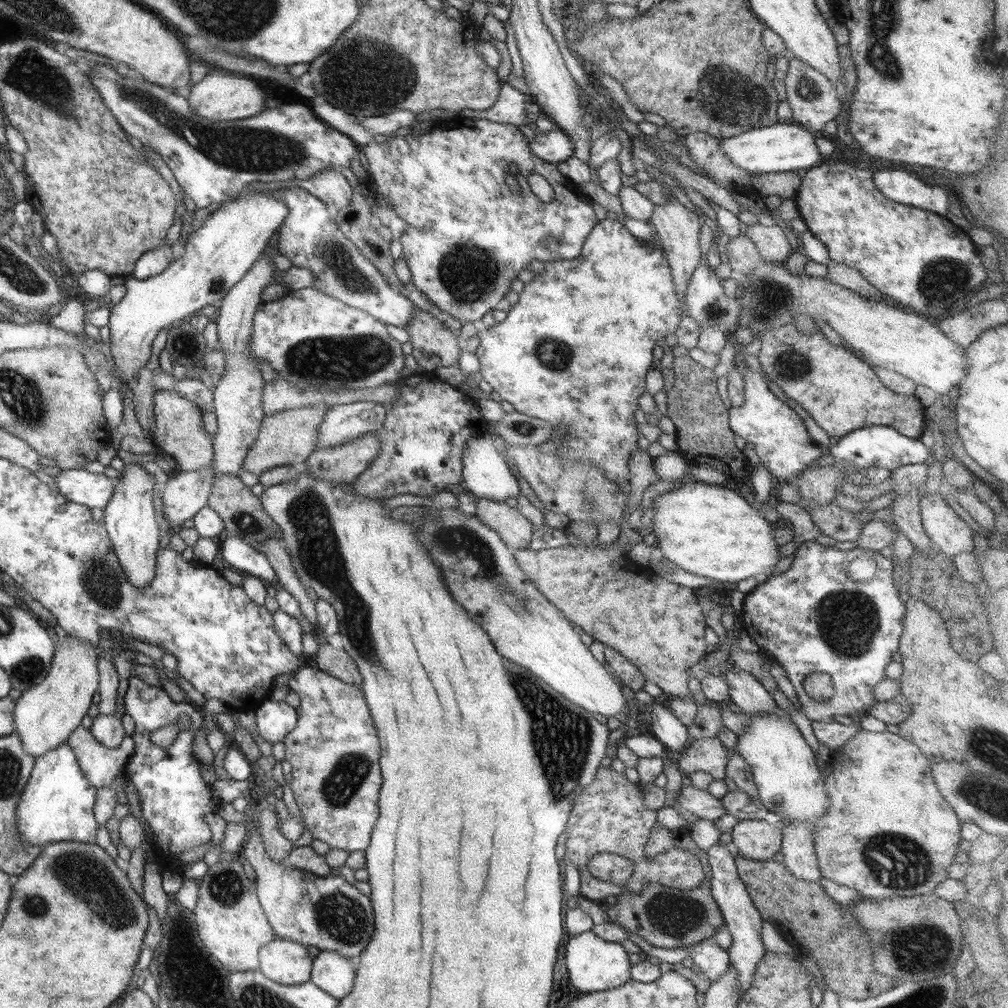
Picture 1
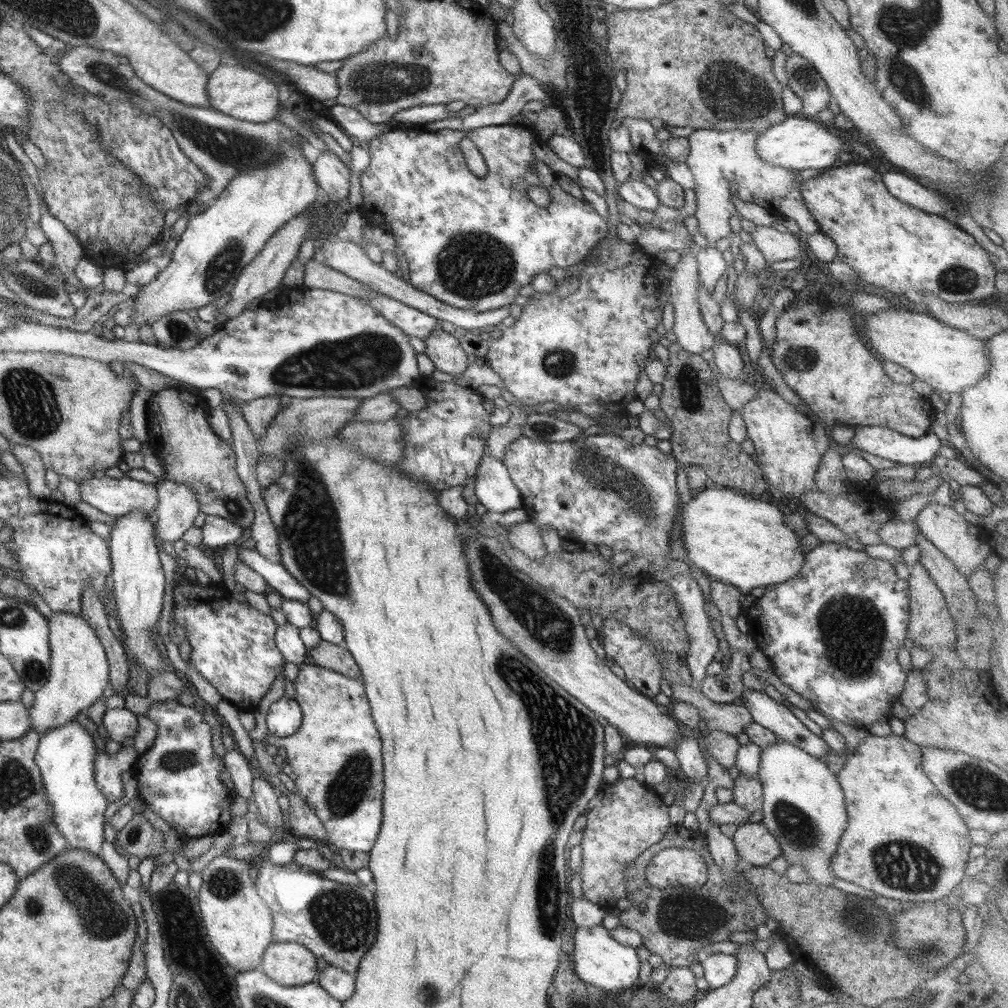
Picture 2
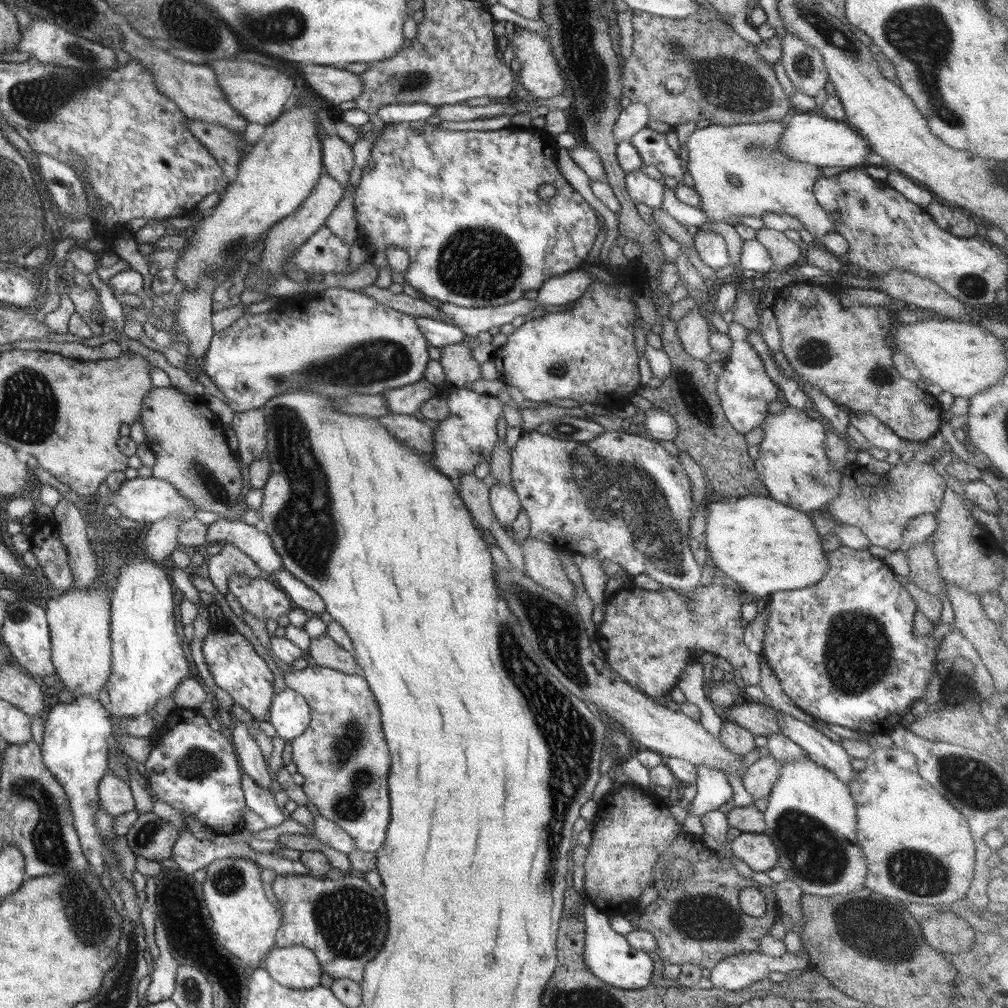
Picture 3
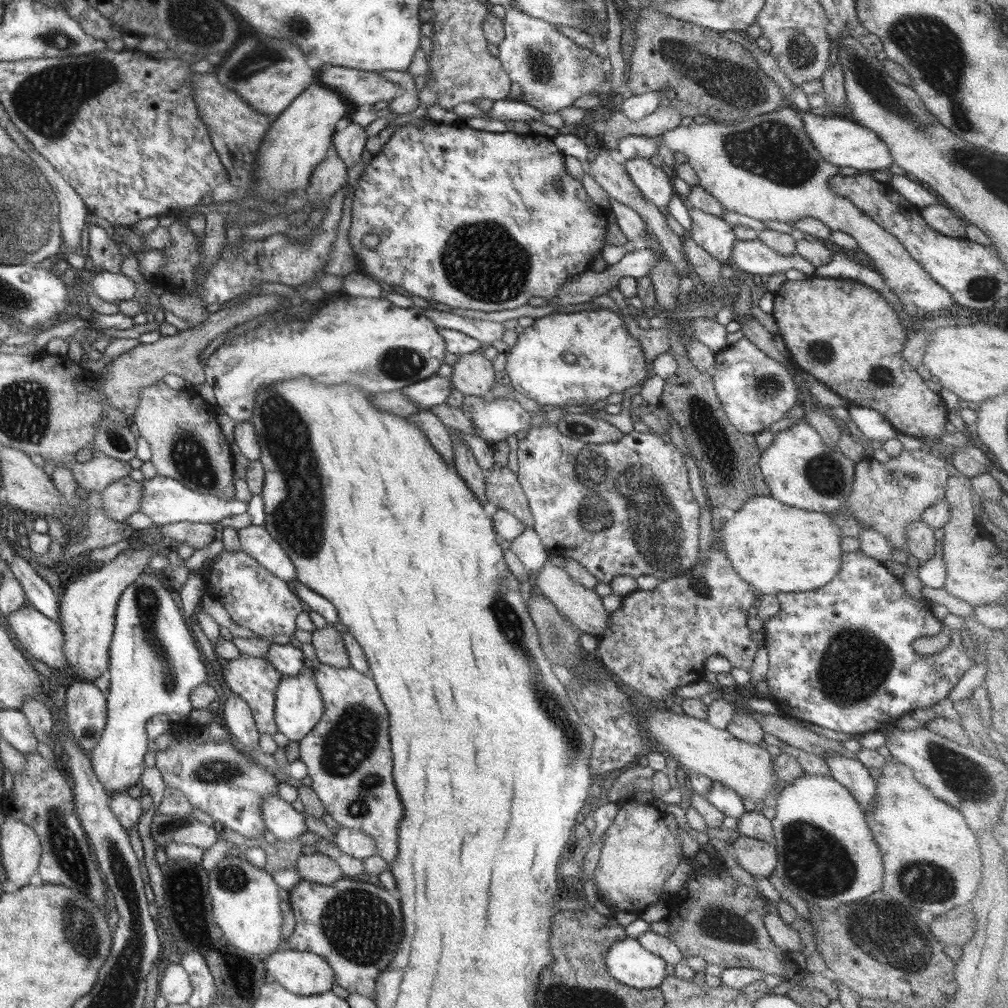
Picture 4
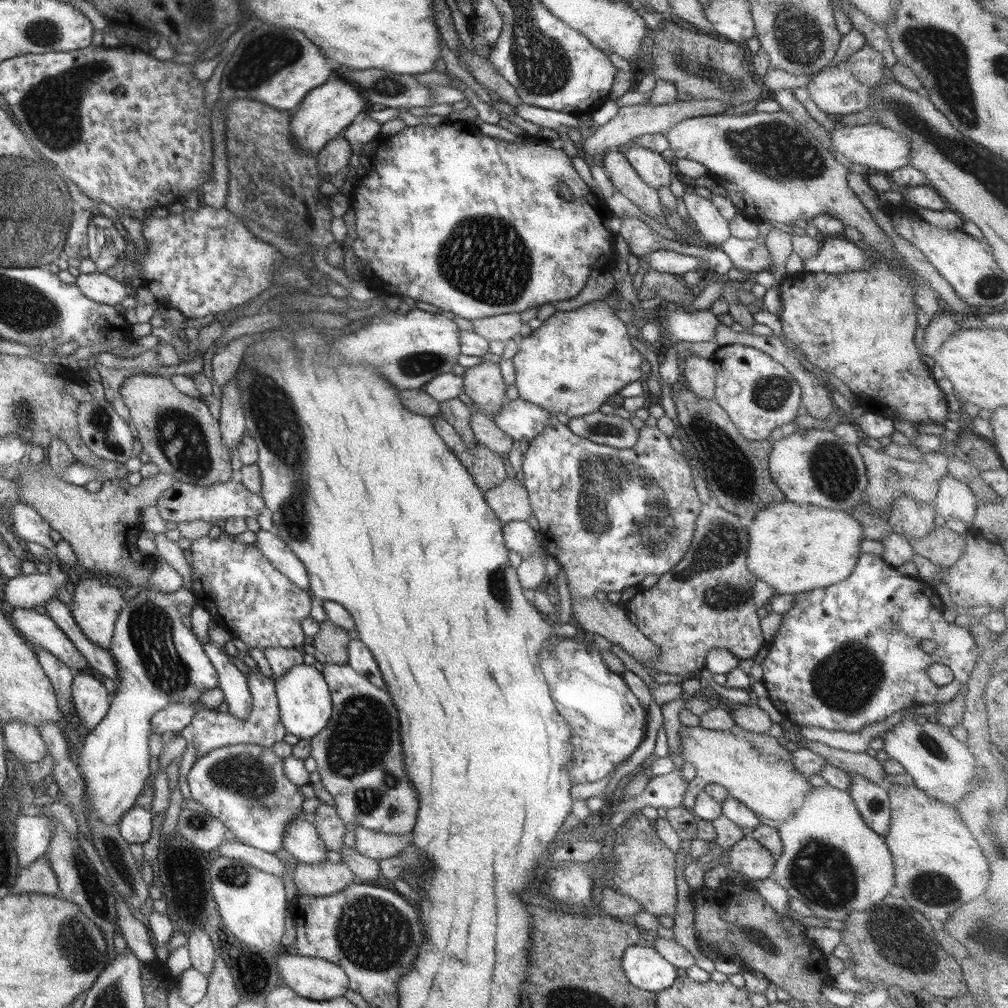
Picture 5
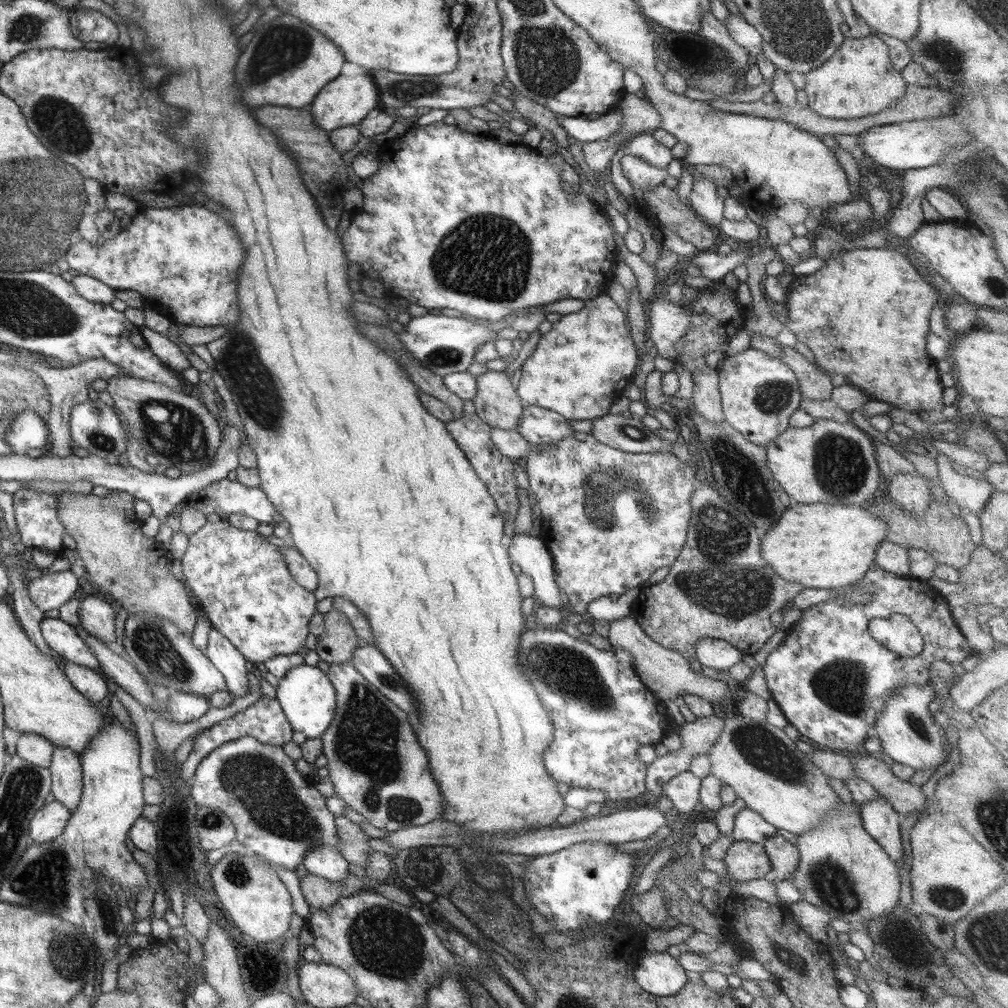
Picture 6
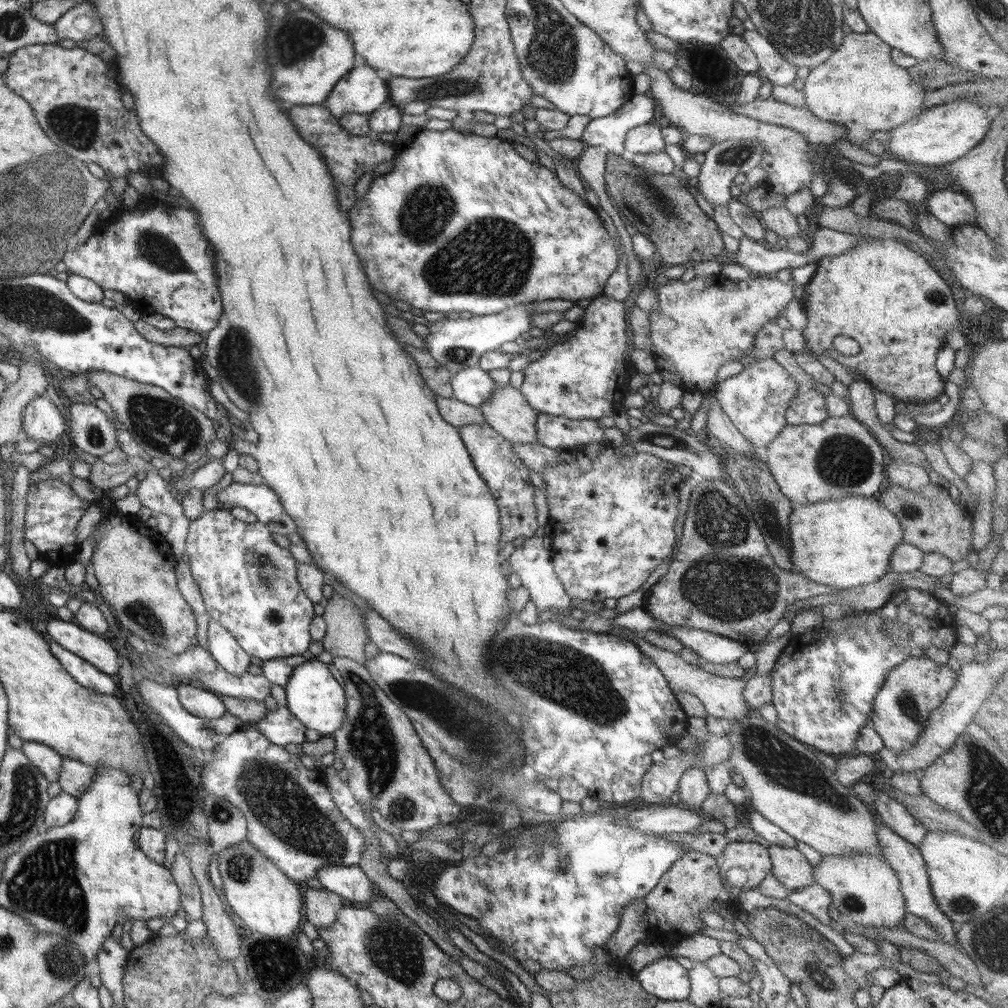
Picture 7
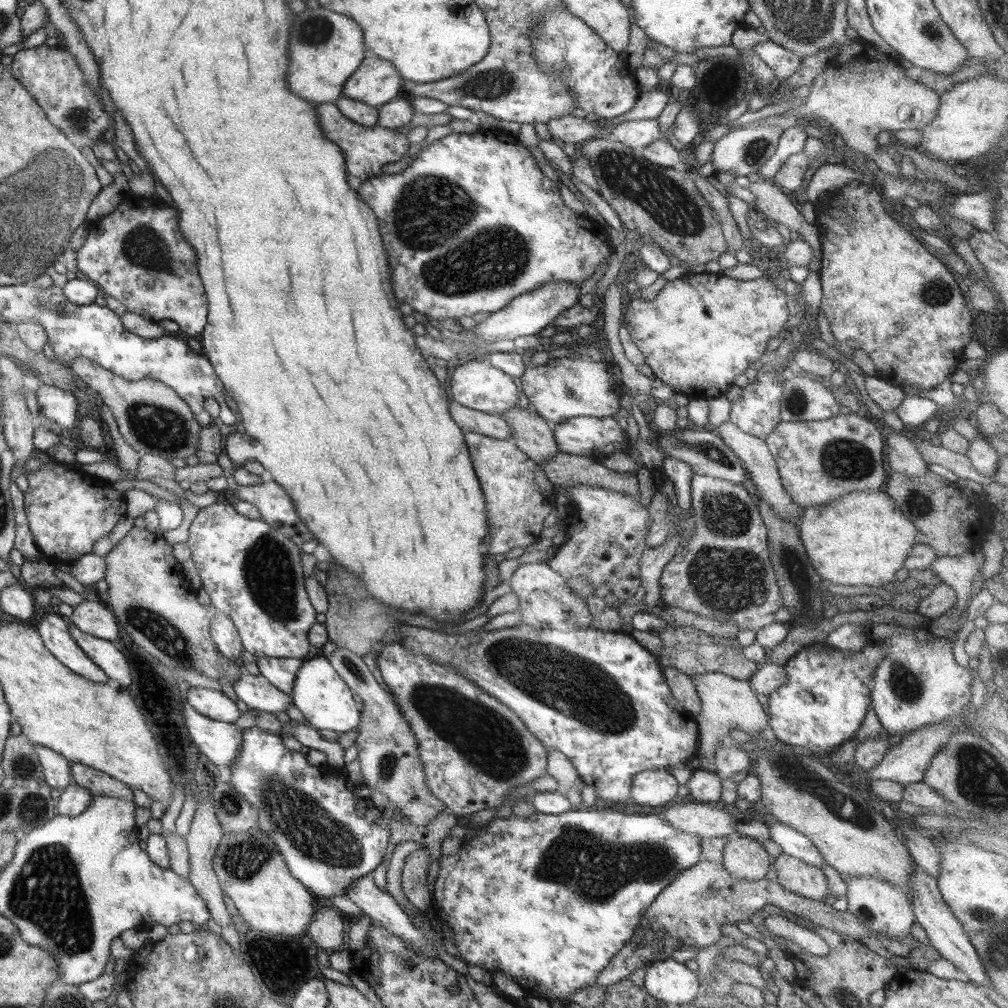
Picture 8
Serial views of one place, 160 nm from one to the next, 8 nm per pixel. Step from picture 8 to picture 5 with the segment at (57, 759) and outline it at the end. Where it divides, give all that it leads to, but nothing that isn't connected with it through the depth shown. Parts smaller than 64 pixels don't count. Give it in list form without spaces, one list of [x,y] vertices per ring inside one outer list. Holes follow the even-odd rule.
[[[5,722],[5,739],[11,752],[26,763],[40,762],[47,754],[46,743],[30,723]]]

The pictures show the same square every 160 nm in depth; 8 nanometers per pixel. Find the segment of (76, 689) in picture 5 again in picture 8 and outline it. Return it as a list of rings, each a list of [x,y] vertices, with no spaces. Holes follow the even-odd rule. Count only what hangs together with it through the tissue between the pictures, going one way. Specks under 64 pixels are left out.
[[[52,611],[36,628],[49,651],[72,672],[94,682],[111,682],[109,676],[106,676],[106,673],[74,642],[69,633],[69,626],[70,624],[57,615],[56,611]]]

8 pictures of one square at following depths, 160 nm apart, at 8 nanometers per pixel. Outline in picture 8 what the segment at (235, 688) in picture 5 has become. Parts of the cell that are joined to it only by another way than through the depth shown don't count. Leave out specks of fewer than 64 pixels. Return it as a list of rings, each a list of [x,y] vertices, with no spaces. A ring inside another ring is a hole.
[[[216,612],[213,620],[215,648],[228,659],[242,661],[242,643],[235,624],[223,612]]]

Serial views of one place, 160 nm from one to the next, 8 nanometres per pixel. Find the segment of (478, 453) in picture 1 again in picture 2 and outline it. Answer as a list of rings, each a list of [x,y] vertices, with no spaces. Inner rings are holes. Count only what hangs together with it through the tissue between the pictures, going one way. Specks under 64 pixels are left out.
[[[487,450],[475,474],[474,490],[479,503],[487,510],[504,513],[524,508],[521,492],[511,479],[507,466]]]

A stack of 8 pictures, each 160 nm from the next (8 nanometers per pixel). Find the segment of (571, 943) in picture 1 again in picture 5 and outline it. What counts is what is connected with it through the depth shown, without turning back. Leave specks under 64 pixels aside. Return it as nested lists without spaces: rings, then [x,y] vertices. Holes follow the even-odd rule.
[[[629,946],[621,965],[627,982],[645,991],[659,993],[670,988],[679,977],[677,967],[664,960],[654,947]]]

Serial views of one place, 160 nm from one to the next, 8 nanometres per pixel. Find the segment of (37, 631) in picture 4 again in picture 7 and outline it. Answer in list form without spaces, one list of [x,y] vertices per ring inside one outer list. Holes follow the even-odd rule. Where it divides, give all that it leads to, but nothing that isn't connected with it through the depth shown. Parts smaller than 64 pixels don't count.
[[[54,618],[43,631],[47,638],[55,640],[62,648],[77,653],[82,660],[89,661],[108,676],[118,672],[118,654],[106,642],[106,638],[84,629],[74,620]]]

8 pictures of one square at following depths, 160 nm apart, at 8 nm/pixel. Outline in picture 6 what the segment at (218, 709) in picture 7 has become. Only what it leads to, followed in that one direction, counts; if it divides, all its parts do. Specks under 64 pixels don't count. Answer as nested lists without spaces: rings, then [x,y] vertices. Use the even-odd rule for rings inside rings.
[[[172,692],[166,704],[167,712],[175,723],[186,724],[204,716],[212,707],[207,696],[187,692]]]

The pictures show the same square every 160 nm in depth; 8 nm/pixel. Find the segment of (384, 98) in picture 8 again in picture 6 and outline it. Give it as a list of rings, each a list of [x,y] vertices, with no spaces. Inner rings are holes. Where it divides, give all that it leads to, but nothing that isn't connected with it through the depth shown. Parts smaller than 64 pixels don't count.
[[[368,73],[346,76],[338,75],[335,80],[326,84],[308,105],[313,122],[321,130],[332,131],[342,126],[360,124],[363,118],[375,113],[381,107],[378,96],[378,89],[374,85],[374,78]]]

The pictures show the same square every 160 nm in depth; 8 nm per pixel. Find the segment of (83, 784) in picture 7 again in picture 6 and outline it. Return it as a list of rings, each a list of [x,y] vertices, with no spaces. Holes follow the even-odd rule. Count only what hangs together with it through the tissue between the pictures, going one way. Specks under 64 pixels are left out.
[[[54,746],[49,772],[52,794],[73,814],[83,794],[84,776],[80,755],[71,748]]]

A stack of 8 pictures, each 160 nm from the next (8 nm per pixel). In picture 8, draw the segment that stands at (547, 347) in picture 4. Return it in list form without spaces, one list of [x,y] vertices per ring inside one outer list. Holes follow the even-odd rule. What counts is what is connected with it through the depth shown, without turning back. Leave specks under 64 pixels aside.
[[[575,344],[578,358],[557,358],[545,366],[530,366],[520,377],[520,388],[536,408],[536,413],[552,424],[564,424],[570,418],[590,416],[590,418],[614,417],[621,406],[620,380],[611,371],[613,367],[602,356],[597,344]]]

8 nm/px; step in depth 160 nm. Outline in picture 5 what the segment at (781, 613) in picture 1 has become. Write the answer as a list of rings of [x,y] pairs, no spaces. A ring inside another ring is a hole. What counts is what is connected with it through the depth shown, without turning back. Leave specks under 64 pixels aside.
[[[860,553],[858,562],[854,565],[854,570],[846,580],[828,586],[828,588],[818,588],[812,591],[798,593],[795,596],[791,607],[783,612],[782,621],[777,633],[772,637],[771,642],[767,644],[768,654],[761,666],[763,675],[761,680],[768,691],[768,698],[777,710],[788,718],[794,725],[804,725],[811,727],[820,727],[833,731],[842,731],[849,733],[860,732],[868,725],[874,725],[876,722],[892,716],[894,712],[898,712],[913,705],[932,704],[933,702],[947,703],[950,702],[959,692],[960,687],[965,684],[970,678],[970,673],[976,666],[976,659],[981,655],[982,648],[978,646],[974,636],[969,631],[968,626],[960,626],[956,623],[948,623],[942,617],[946,607],[940,600],[935,588],[926,581],[922,581],[914,576],[902,575],[893,566],[886,564],[882,558],[873,554]],[[922,640],[933,640],[936,645],[936,650],[932,654],[926,654],[919,649],[919,644]],[[931,664],[948,665],[953,672],[954,678],[950,684],[946,686],[938,686],[934,684],[928,676],[927,670]]]

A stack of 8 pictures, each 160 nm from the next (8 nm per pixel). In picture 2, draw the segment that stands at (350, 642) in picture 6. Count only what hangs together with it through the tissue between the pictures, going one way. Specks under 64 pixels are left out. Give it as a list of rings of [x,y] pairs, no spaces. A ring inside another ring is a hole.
[[[321,640],[318,646],[310,650],[310,658],[314,664],[342,673],[352,679],[362,678],[361,670],[354,657],[346,650],[346,646],[341,647],[325,640]]]

